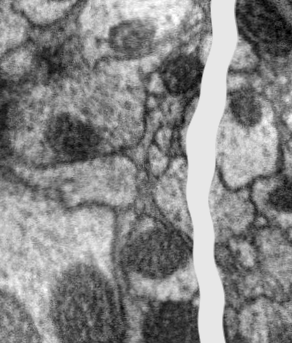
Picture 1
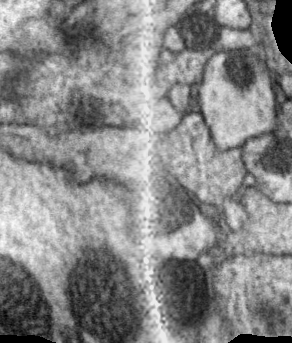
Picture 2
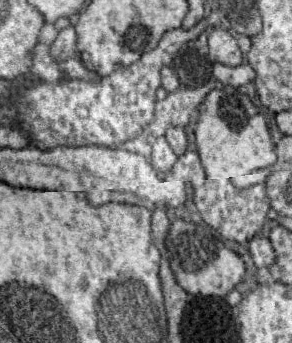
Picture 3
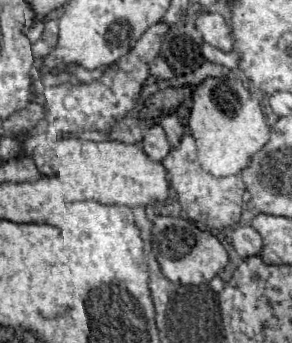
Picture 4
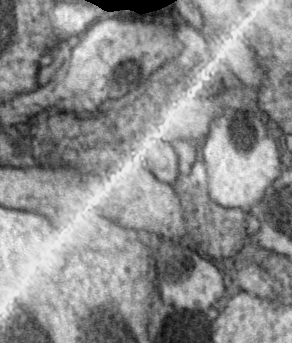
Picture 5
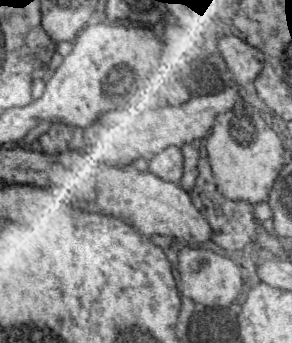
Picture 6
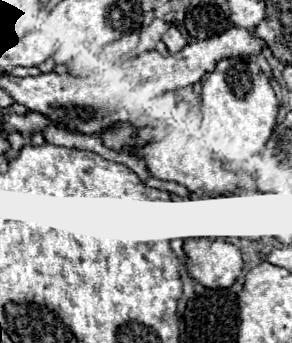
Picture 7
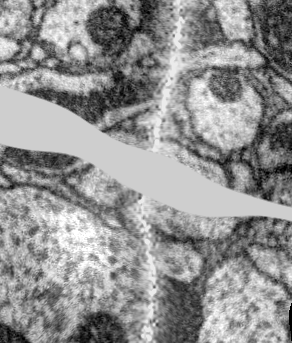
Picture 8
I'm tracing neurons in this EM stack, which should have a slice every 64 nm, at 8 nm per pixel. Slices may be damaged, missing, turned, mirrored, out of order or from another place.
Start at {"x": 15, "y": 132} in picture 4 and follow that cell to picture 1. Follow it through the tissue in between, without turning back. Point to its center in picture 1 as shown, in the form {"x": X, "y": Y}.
{"x": 122, "y": 16}

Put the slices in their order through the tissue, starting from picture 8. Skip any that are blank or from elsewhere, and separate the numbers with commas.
8, 7, 6, 5, 4, 3, 2, 1

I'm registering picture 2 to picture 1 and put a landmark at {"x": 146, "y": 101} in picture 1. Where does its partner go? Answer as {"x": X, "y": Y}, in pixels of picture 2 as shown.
{"x": 159, "y": 56}

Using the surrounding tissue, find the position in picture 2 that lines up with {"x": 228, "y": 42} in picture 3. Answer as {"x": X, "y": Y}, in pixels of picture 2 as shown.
{"x": 237, "y": 5}

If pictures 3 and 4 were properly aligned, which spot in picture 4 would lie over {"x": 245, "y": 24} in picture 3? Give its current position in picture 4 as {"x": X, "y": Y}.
{"x": 231, "y": 7}

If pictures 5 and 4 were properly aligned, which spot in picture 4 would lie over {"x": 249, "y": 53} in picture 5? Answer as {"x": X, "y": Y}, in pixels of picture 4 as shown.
{"x": 225, "y": 22}

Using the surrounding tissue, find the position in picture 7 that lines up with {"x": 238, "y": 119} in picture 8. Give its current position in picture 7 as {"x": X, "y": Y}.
{"x": 251, "y": 125}

